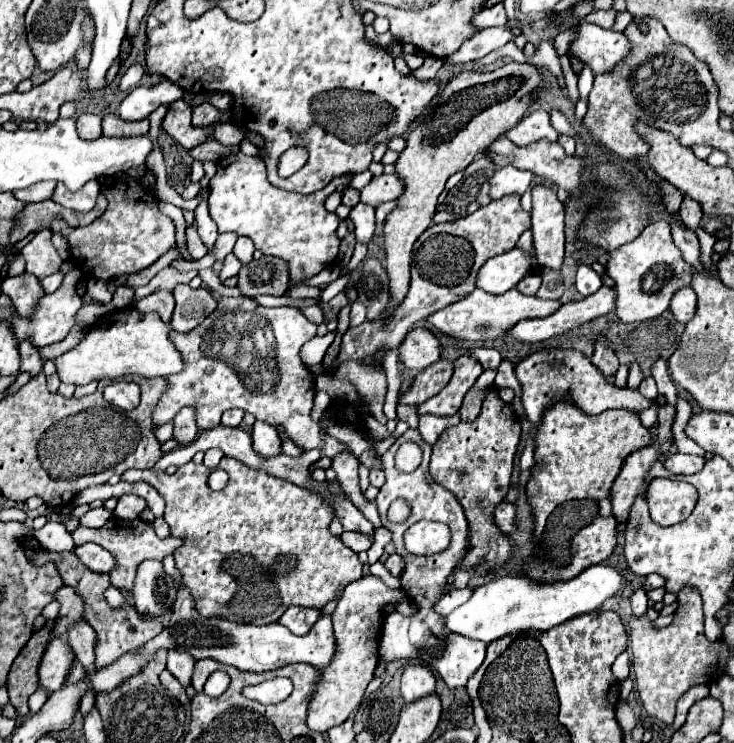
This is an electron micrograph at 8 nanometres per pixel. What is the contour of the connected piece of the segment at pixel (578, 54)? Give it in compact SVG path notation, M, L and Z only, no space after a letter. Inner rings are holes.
M584 20L572 22L576 36L568 46L568 56L590 64L594 74L612 70L630 52L630 44L622 32L604 30Z

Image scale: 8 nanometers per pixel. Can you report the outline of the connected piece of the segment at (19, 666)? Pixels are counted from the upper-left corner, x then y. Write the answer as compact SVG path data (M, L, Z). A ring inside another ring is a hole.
M46 620L44 626L32 634L32 640L28 640L28 644L22 648L22 652L16 656L10 668L6 688L10 704L16 708L20 716L26 716L30 712L28 698L38 690L36 670L40 664L40 656L44 654L44 648L52 638L52 624L54 620Z

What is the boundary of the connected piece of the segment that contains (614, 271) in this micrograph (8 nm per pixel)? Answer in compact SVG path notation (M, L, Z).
M666 220L648 224L636 240L608 252L608 256L610 258L606 264L606 274L616 282L616 316L624 324L644 322L660 316L664 310L668 310L672 292L676 292L676 288L690 286L690 278L694 272L694 268L684 262L682 252L672 242L670 224Z

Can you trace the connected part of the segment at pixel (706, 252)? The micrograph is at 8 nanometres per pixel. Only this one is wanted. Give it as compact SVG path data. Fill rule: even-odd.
M698 228L698 230L696 230L696 234L698 234L700 246L702 246L702 256L700 256L700 258L704 260L704 264L706 264L706 266L710 266L710 264L712 264L710 254L712 254L712 246L714 246L716 238L714 238L710 232L706 232L704 228Z

